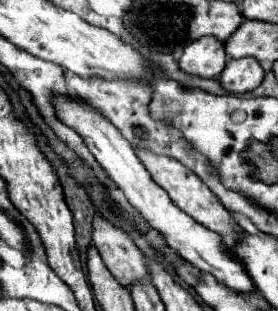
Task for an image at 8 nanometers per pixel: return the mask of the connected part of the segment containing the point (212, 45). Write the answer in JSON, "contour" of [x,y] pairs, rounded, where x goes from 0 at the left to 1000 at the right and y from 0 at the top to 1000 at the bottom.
{"contour":[[[723,116],[716,129],[687,135],[644,186],[644,212],[665,232],[723,251],[781,251],[802,232],[809,206],[809,135],[773,116]]]}

